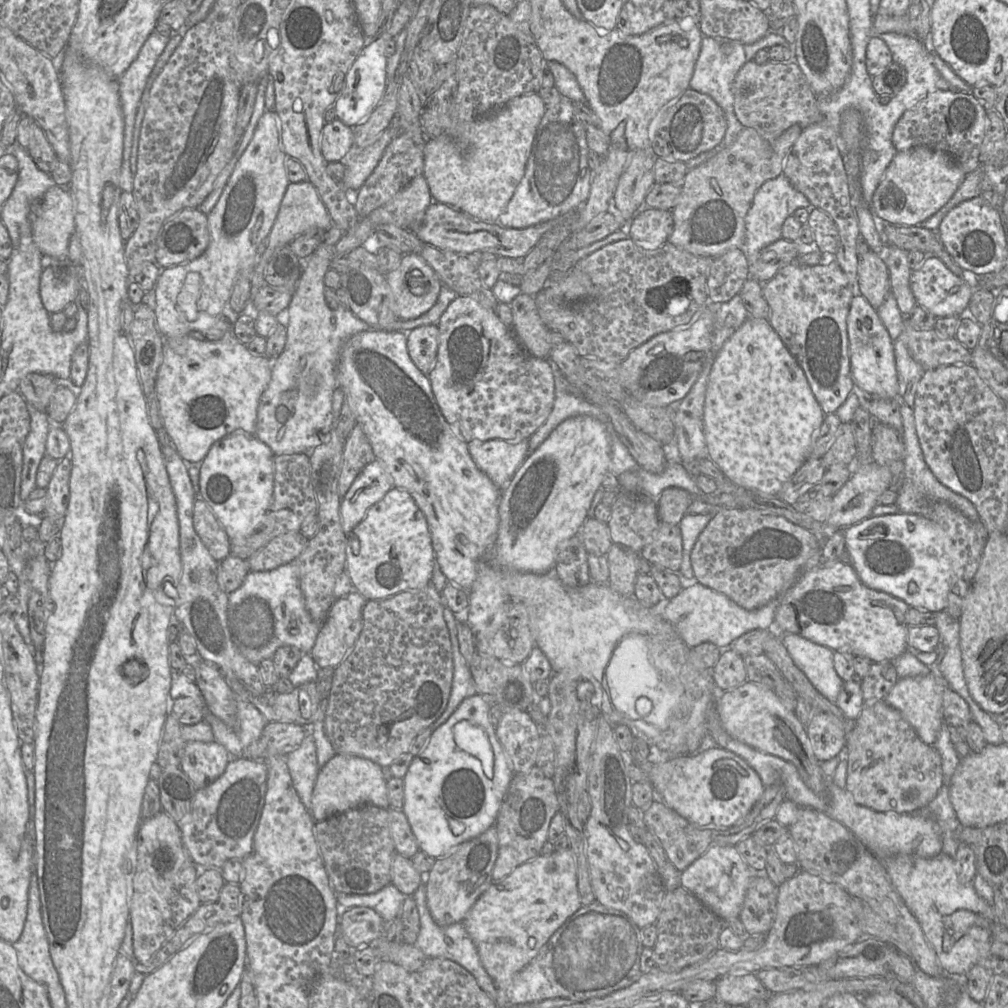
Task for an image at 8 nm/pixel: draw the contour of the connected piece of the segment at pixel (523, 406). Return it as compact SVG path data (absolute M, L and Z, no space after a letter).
M458 295L447 307L437 322L439 329L439 346L435 363L428 375L433 394L445 420L454 428L457 434L466 442L473 440L487 441L499 439L508 442L529 439L546 421L550 415L555 400L554 366L549 359L536 358L530 355L516 339L513 328L506 326L495 310L486 308L469 296Z

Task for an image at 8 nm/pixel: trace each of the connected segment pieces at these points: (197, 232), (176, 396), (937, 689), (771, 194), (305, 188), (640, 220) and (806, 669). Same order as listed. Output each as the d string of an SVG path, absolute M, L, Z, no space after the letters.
M186 208L167 220L157 238L156 263L161 268L177 266L201 256L210 241L207 215L198 208Z
M233 325L218 341L198 340L189 335L164 338L163 361L156 378L156 394L163 426L184 461L202 462L210 447L223 437L243 430L255 434L260 397L271 379L272 360L254 356L234 335Z
M931 672L925 676L906 677L898 679L884 701L901 713L924 743L932 745L943 723L942 694L944 687L949 686L940 675L937 675L937 672Z
M782 173L775 179L766 181L755 193L752 205L745 217L744 252L749 264L754 263L760 251L782 238L782 226L786 218L799 208L813 208L809 200L796 190Z
M309 180L289 183L268 235L267 248L276 250L311 229L326 231L332 225L326 206Z
M643 207L627 225L629 238L644 248L657 248L667 243L673 229L671 210L647 207Z
M797 634L783 635L782 643L812 686L835 704L844 682L834 669L834 651Z

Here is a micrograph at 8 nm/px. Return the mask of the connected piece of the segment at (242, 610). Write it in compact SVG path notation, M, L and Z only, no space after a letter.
M297 558L272 570L249 572L241 586L229 594L227 614L234 644L246 659L256 665L264 659L273 659L275 651L284 645L296 646L304 654L310 654L323 624L314 621L306 609Z

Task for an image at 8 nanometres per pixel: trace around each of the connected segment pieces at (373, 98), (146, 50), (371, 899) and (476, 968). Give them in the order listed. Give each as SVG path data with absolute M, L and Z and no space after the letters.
M382 38L368 39L348 70L345 85L335 102L337 119L353 128L367 118L380 103L387 85L387 58Z
M156 31L151 33L148 39L145 41L144 45L142 46L137 58L131 63L131 65L124 72L124 74L119 79L117 79L119 85L120 104L124 120L123 153L119 175L119 185L122 192L132 192L133 190L134 176L131 173L130 156L133 144L135 118L138 106L141 102L141 96L146 87L148 78L152 73L153 68L155 67L155 64L158 61L159 57L166 48L169 40L170 38L160 36L156 33Z
M391 883L370 894L335 893L335 896L340 908L369 907L375 910L385 923L396 917L406 898L406 895Z
M427 874L424 875L423 882L419 885L414 894L411 895L414 898L420 919L420 932L414 943L415 947L419 948L428 958L448 959L461 965L474 976L479 987L495 1001L498 994L497 987L493 979L484 969L477 948L467 933L463 923L458 922L448 926L439 926L431 917L426 903L426 877Z

